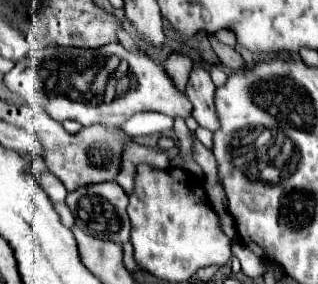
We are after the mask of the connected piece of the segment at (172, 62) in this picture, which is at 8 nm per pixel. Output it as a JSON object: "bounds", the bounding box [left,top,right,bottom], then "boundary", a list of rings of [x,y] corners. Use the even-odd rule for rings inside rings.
{"bounds":[162,51,192,91],"boundary":[[[174,51],[170,53],[164,63],[162,63],[162,69],[168,73],[170,79],[174,79],[174,87],[178,87],[178,91],[185,91],[188,75],[190,75],[190,69],[192,69],[192,59],[186,55],[186,53],[180,53],[180,51]]]}

